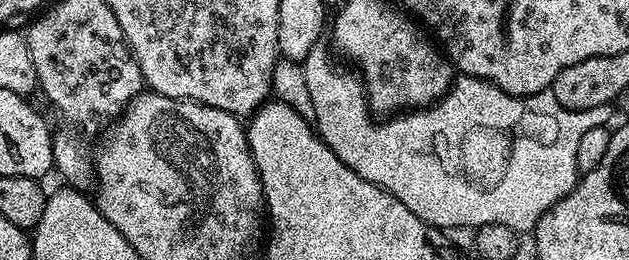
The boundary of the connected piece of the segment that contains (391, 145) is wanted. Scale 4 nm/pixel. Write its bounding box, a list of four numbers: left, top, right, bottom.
[301,48,611,234]

